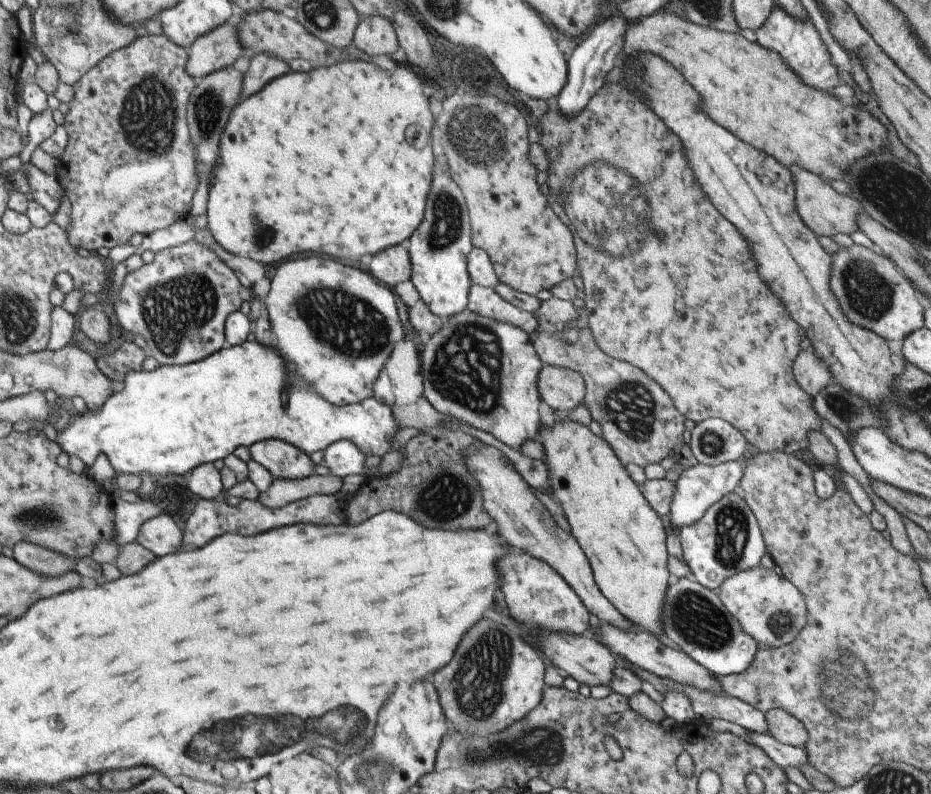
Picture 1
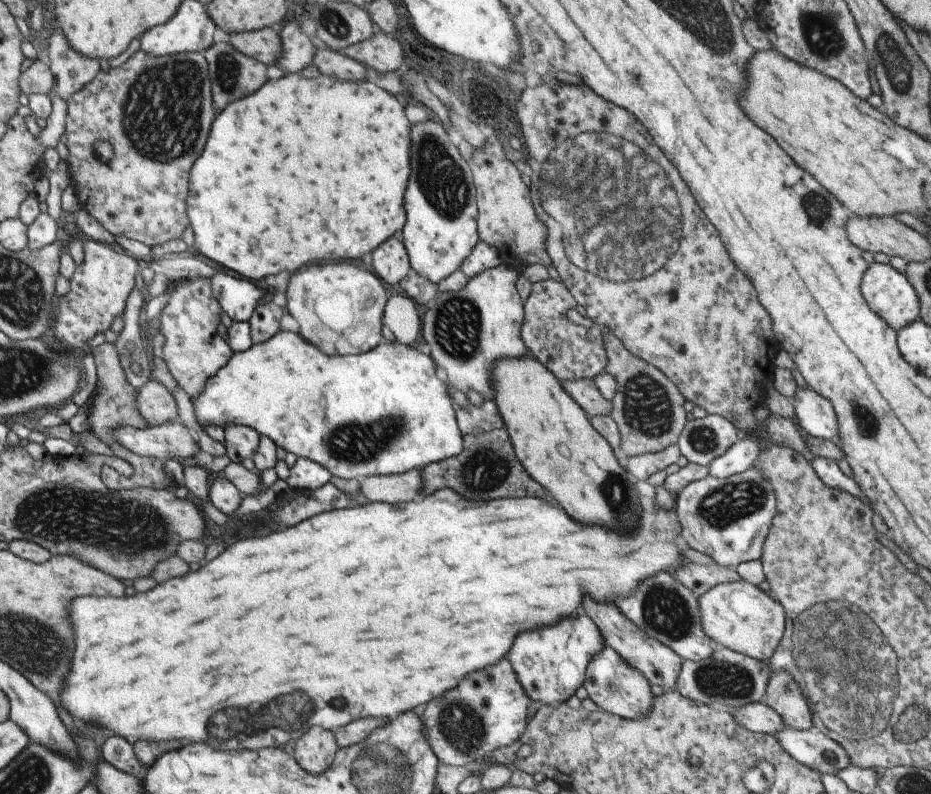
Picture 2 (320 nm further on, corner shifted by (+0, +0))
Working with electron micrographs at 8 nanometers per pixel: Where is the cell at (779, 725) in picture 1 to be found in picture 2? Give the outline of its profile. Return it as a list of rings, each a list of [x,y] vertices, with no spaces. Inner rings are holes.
[[[784,670],[770,673],[766,689],[765,704],[769,705],[785,723],[786,728],[798,731],[812,726],[811,712],[799,685]]]

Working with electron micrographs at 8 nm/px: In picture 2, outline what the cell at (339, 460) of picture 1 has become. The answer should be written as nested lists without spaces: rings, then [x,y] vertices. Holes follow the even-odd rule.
[[[297,457],[296,463],[288,468],[285,482],[289,490],[303,493],[305,490],[315,490],[325,483],[329,483],[330,472],[323,465],[314,463],[305,457]]]

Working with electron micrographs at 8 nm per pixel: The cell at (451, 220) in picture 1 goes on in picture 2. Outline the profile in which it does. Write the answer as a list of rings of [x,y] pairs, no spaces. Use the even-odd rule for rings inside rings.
[[[431,113],[421,124],[411,126],[409,152],[409,182],[403,194],[406,212],[401,228],[410,268],[419,276],[437,284],[442,278],[459,269],[478,243],[476,218],[476,188],[468,162],[459,155],[445,133],[445,126]],[[425,140],[421,146],[419,142]]]

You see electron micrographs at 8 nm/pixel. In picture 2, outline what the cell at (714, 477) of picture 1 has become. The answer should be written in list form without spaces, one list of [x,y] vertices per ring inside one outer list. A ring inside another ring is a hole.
[[[740,435],[735,444],[732,444],[721,456],[708,464],[708,474],[724,479],[742,473],[756,464],[759,453],[760,450],[755,445],[753,438]]]

